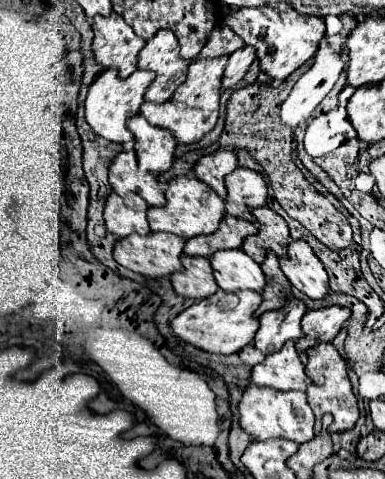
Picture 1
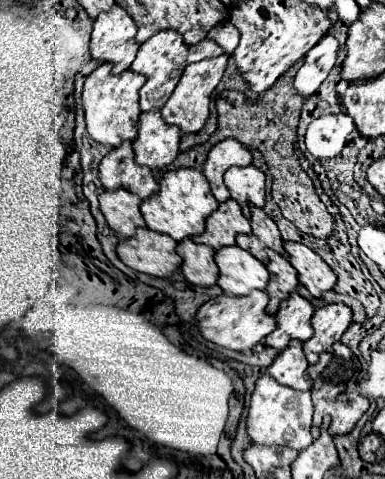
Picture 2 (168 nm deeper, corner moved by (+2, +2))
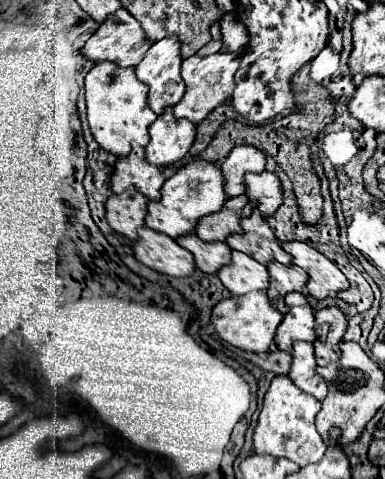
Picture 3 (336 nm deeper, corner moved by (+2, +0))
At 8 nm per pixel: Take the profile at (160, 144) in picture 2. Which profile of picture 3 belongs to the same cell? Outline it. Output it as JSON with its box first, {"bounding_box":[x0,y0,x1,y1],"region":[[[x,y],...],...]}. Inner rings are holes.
{"bounding_box":[146,108,196,166],"region":[[[168,108],[150,126],[146,160],[154,166],[170,166],[178,162],[190,150],[194,136],[196,126],[188,120],[176,120],[172,108]]]}

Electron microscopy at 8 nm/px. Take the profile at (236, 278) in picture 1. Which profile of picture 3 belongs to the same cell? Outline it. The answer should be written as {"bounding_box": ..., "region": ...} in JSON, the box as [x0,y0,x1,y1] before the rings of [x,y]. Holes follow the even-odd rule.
{"bounding_box":[218,250,270,296],"region":[[[232,250],[232,260],[218,272],[220,282],[236,296],[248,294],[252,290],[268,290],[270,276],[266,266],[256,262],[252,256]]]}

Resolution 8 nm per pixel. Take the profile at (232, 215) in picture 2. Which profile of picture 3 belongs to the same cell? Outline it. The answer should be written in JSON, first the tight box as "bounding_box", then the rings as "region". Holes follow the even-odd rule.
{"bounding_box":[196,196,246,242],"region":[[[246,196],[228,198],[220,212],[200,218],[196,226],[196,236],[204,242],[226,242],[230,234],[242,234],[240,216],[246,202]]]}

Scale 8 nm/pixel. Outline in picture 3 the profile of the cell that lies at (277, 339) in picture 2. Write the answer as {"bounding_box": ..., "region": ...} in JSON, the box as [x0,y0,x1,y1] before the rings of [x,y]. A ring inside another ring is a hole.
{"bounding_box":[274,292,316,352],"region":[[[300,292],[286,294],[284,302],[290,310],[284,316],[284,320],[280,322],[274,342],[276,342],[278,350],[290,352],[292,344],[296,340],[304,340],[304,342],[316,340],[316,332],[314,332],[316,324],[314,324],[314,312],[310,310],[310,304],[304,298],[304,294],[300,294]]]}

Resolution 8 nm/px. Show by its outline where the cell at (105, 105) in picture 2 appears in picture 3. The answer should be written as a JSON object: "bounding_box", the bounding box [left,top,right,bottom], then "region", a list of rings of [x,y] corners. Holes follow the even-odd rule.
{"bounding_box":[84,62,156,156],"region":[[[98,62],[86,74],[84,88],[90,132],[106,152],[126,156],[132,142],[138,142],[140,146],[148,144],[148,126],[154,122],[156,114],[146,104],[148,88],[136,78],[134,68],[118,68],[114,62]]]}

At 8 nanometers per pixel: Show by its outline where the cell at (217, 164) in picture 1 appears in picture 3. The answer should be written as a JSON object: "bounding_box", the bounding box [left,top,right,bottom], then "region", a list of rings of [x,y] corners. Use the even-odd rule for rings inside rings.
{"bounding_box":[220,146,266,198],"region":[[[234,146],[226,160],[220,164],[220,170],[224,174],[226,198],[244,194],[244,174],[262,172],[264,164],[266,164],[264,152],[256,150],[254,146]]]}

